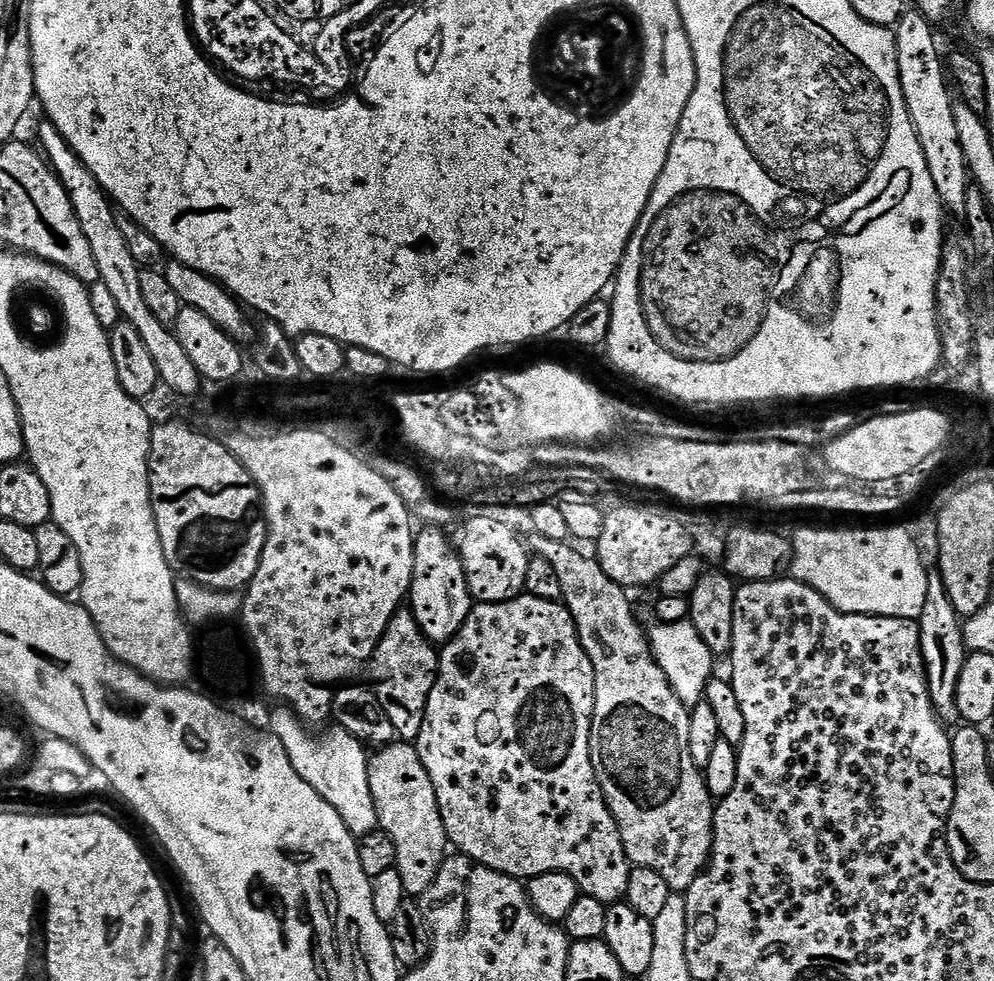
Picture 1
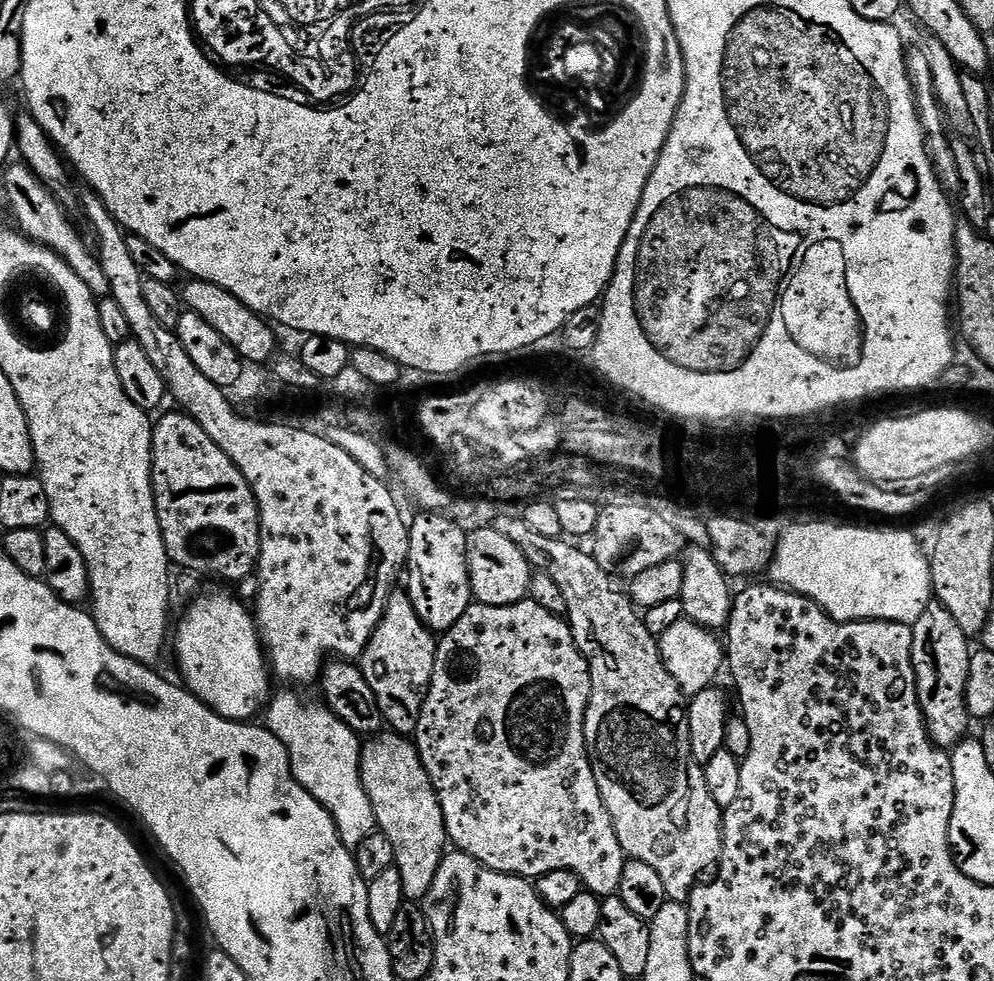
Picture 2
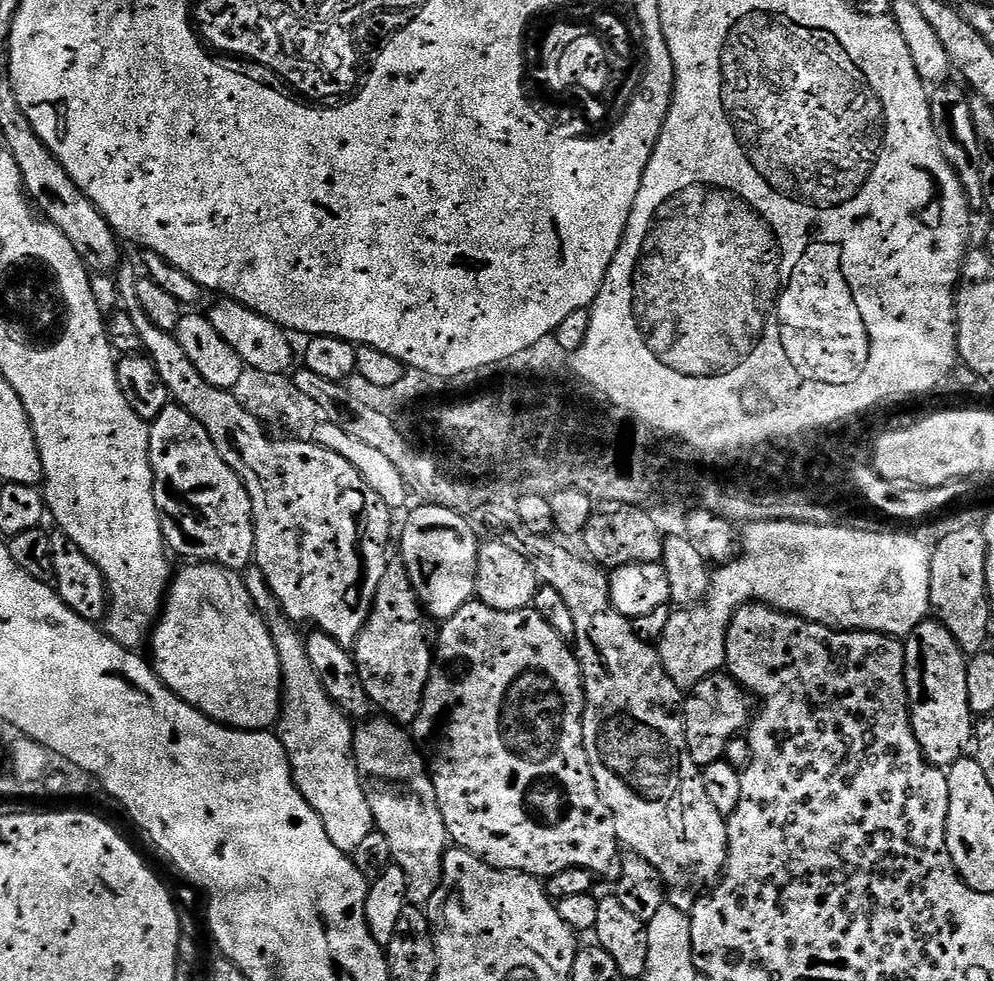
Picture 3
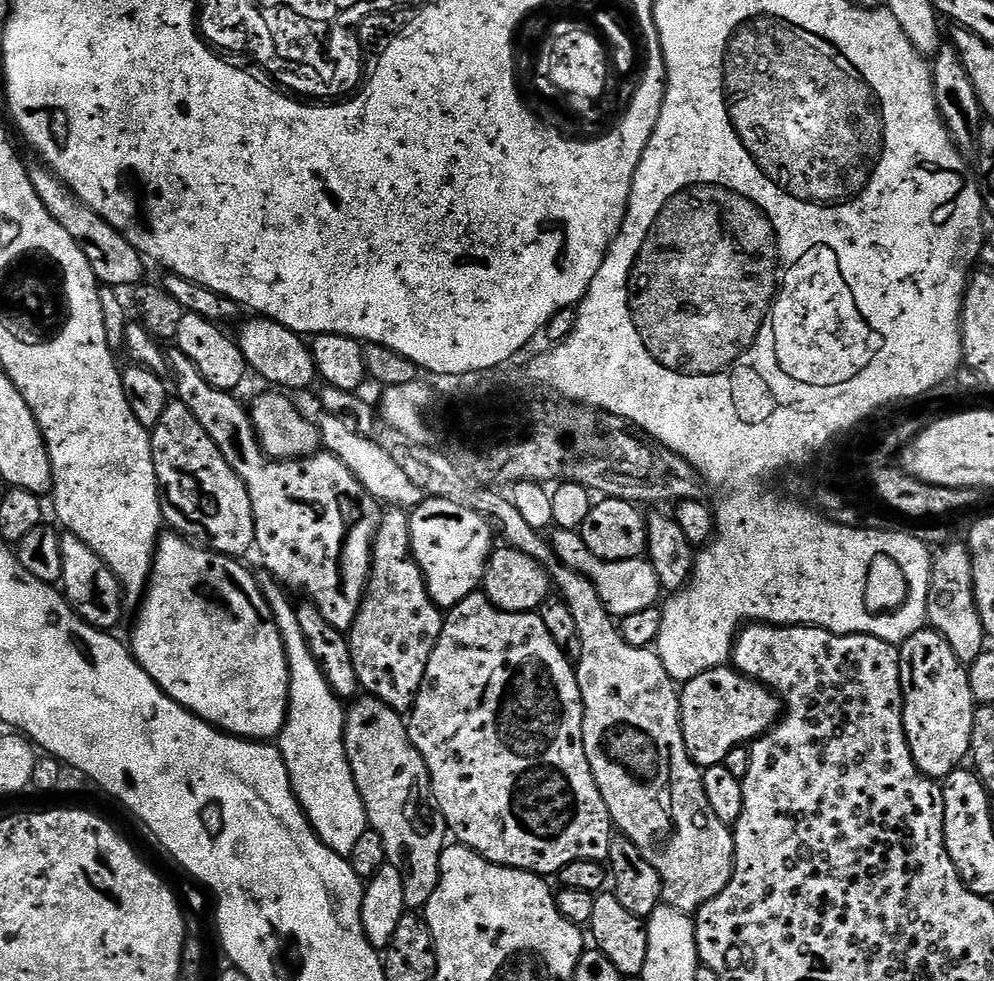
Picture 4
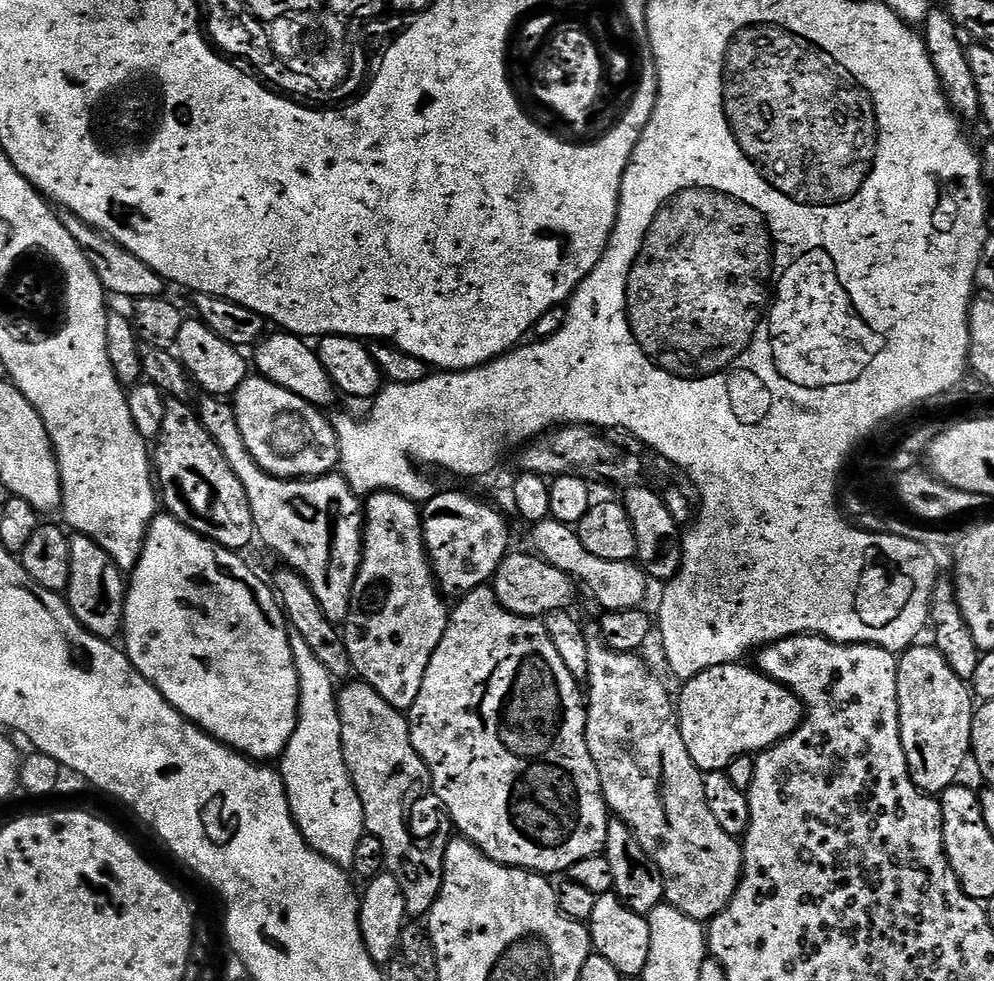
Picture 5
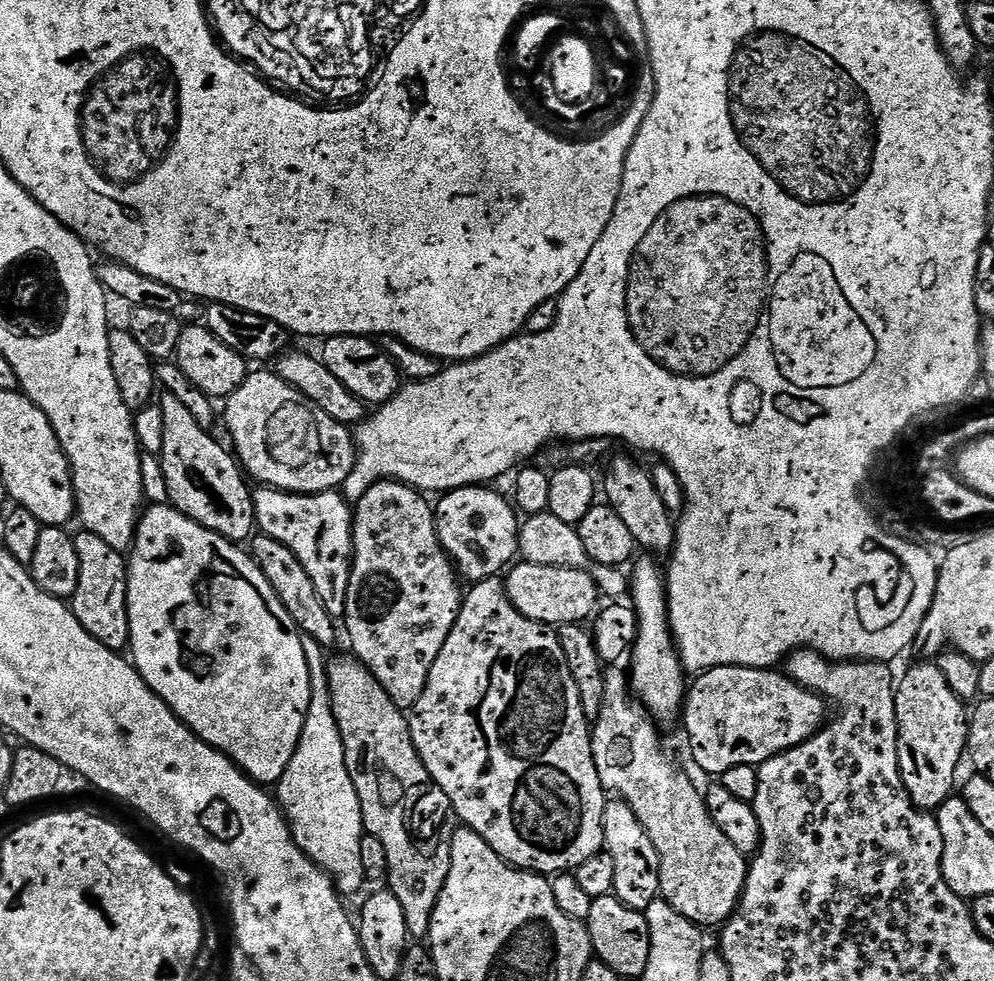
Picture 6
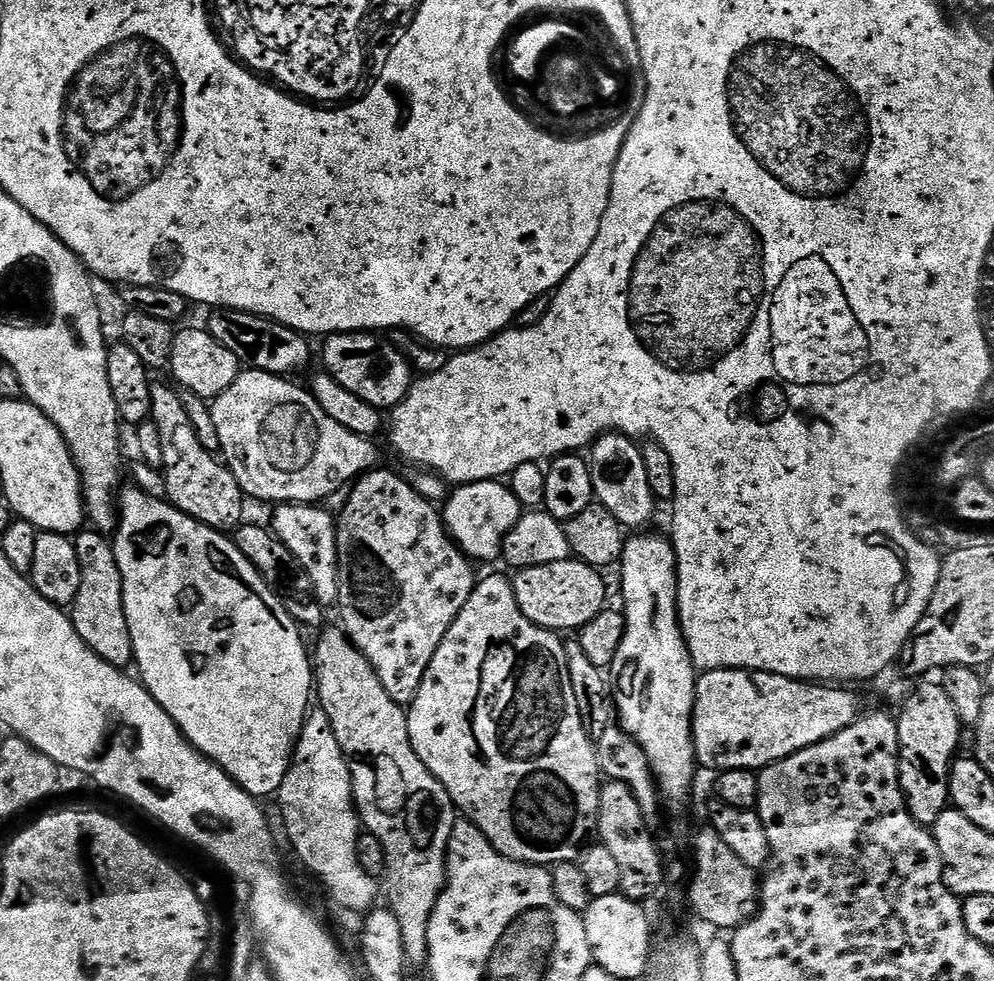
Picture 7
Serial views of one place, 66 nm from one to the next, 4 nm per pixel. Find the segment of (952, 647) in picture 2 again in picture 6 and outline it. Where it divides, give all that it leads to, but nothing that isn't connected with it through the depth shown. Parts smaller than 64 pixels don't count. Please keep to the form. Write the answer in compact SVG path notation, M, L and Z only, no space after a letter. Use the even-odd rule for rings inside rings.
M920 662L899 679L896 688L895 712L899 724L898 756L903 785L916 808L937 811L953 795L956 774L964 760L968 745L969 713L965 701L952 692L938 666L932 662Z

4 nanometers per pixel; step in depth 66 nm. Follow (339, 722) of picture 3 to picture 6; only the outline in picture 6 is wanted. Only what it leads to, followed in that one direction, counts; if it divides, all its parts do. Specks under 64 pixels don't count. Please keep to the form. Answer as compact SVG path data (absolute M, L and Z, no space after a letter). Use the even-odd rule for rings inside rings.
M302 635L302 650L306 654L312 683L310 710L306 710L306 726L302 726L298 750L294 750L294 758L290 758L290 766L286 766L286 774L282 774L279 784L275 785L274 796L292 829L296 844L332 877L341 897L349 898L366 886L361 861L361 845L366 835L362 806L346 766L338 718L334 718L328 689L326 649L314 642L314 638Z

